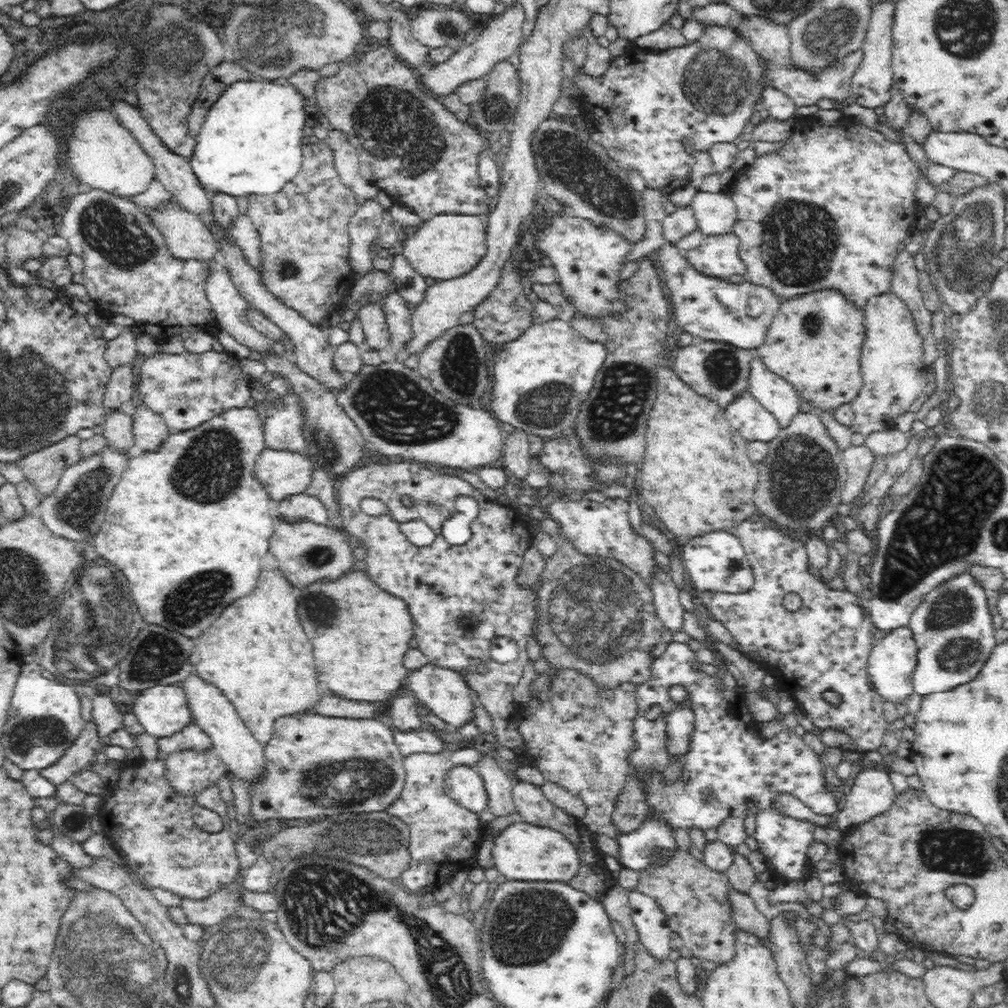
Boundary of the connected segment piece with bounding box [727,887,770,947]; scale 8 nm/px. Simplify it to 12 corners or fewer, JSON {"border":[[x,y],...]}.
{"border":[[731,887],[731,920],[768,943],[770,925],[748,892]]}

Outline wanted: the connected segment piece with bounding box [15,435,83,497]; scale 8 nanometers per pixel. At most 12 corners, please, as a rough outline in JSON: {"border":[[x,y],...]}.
{"border":[[78,436],[15,464],[40,496],[56,491],[62,472],[83,459]]}

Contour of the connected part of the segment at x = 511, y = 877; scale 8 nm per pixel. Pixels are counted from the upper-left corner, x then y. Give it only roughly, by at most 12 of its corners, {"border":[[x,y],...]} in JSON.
{"border":[[524,822],[493,838],[507,881],[568,882],[580,868],[561,832]]}

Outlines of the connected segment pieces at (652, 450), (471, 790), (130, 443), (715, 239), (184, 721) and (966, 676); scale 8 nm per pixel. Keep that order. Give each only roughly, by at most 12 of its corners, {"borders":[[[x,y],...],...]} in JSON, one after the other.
{"borders":[[[658,365],[641,503],[676,537],[757,512],[747,442]],[[460,765],[446,773],[446,794],[474,813],[489,809],[482,777]],[[110,409],[105,414],[108,445],[134,446],[133,416]],[[705,236],[690,264],[706,276],[745,276],[738,237]],[[180,686],[135,694],[145,732],[172,736],[192,722]],[[965,573],[908,624],[913,692],[975,679],[997,645],[987,591]]]}

